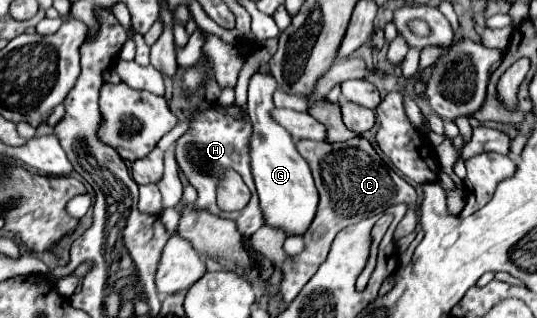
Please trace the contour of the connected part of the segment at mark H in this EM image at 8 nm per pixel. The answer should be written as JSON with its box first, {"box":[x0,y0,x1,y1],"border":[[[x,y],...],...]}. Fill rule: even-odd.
{"box":[175,109,263,237],"border":[[[209,109],[209,111],[193,111],[191,113],[189,129],[175,143],[175,159],[177,159],[177,165],[183,171],[183,175],[187,177],[187,181],[197,189],[197,201],[193,203],[193,209],[197,209],[197,211],[201,209],[201,211],[209,211],[209,213],[219,215],[219,217],[233,219],[235,225],[237,225],[237,231],[243,237],[249,237],[259,227],[263,227],[263,217],[261,217],[259,199],[250,166],[251,157],[249,157],[249,151],[251,151],[251,133],[253,133],[253,125],[249,121],[235,121],[231,117],[221,115],[215,109]],[[229,169],[233,169],[233,171],[241,175],[244,182],[249,185],[252,194],[249,203],[247,203],[247,207],[241,209],[241,211],[237,211],[237,213],[225,213],[215,203],[217,185],[223,179],[225,171],[229,171]]]}

